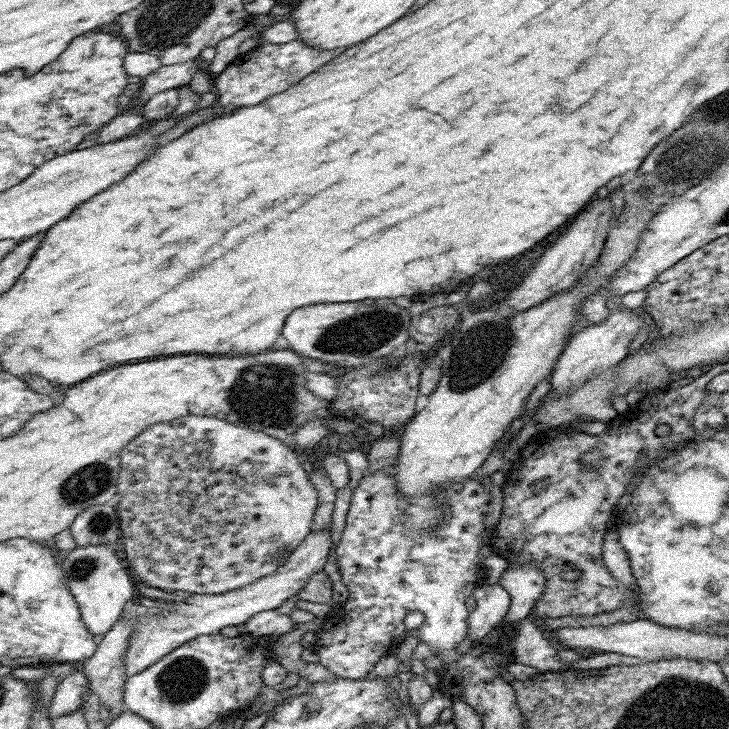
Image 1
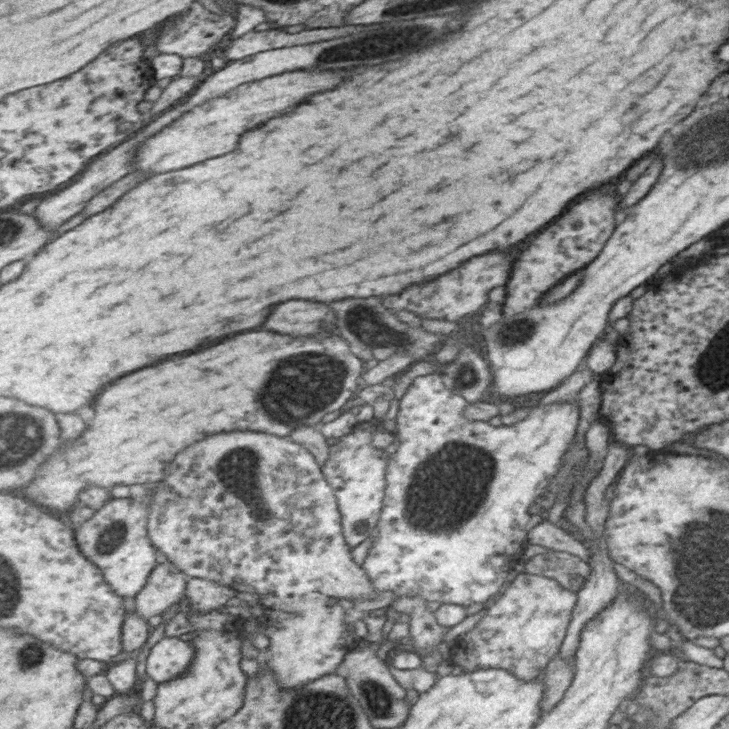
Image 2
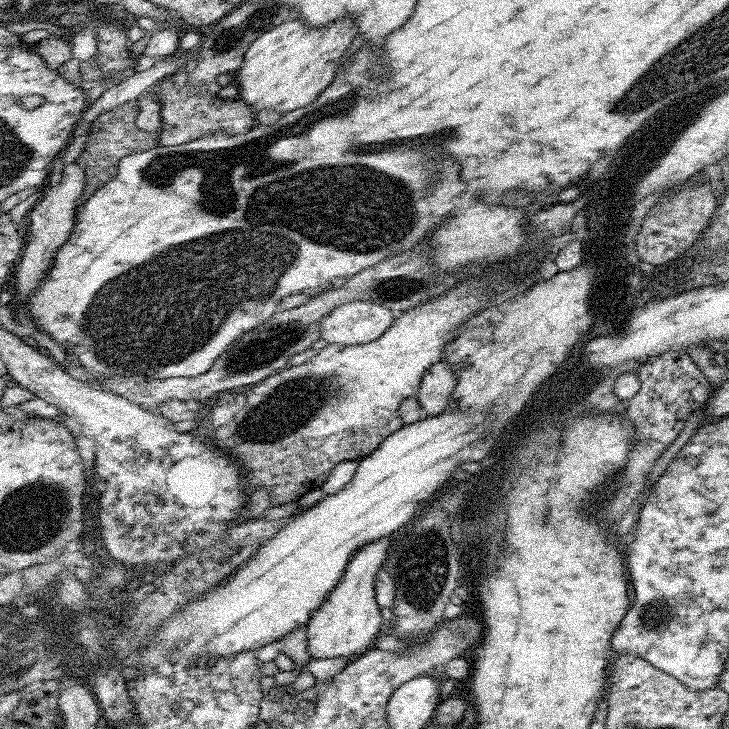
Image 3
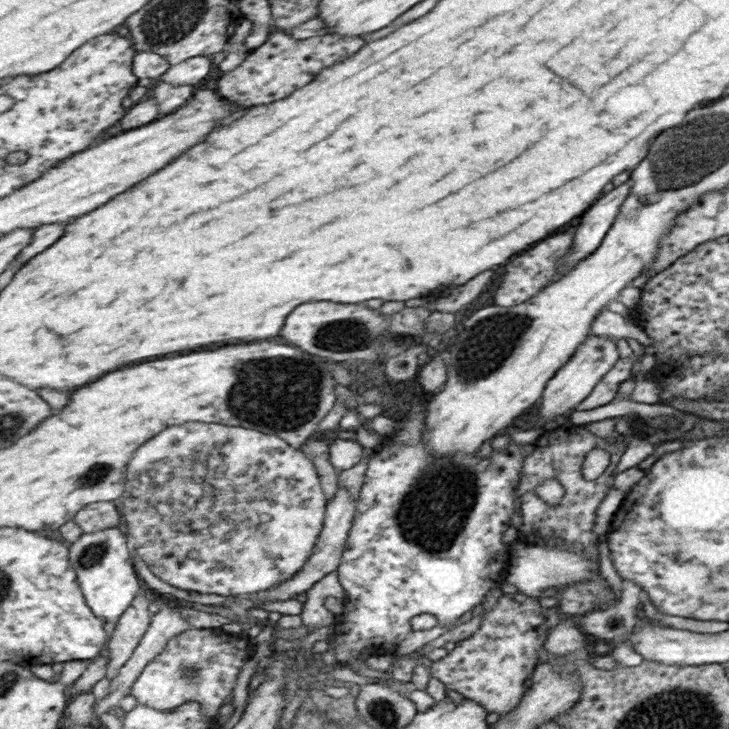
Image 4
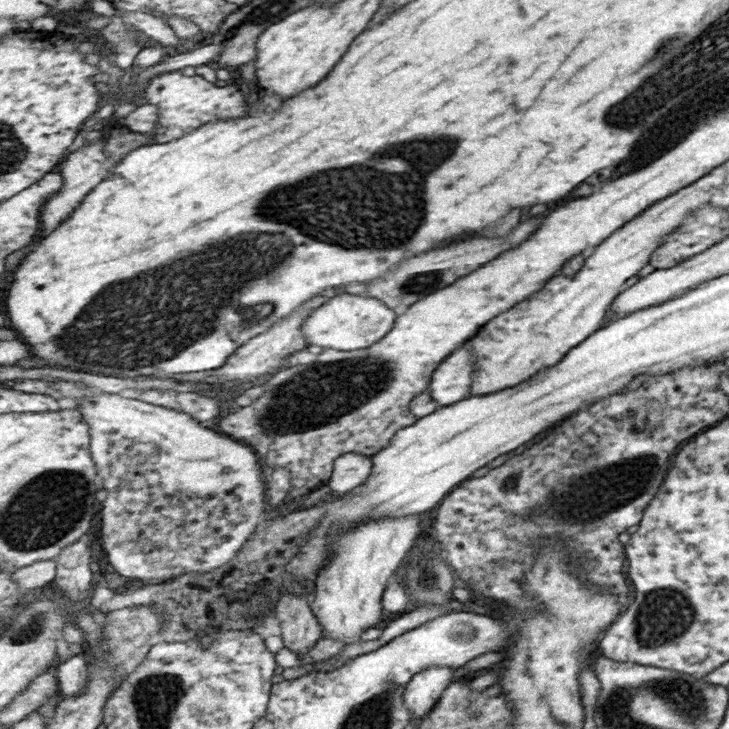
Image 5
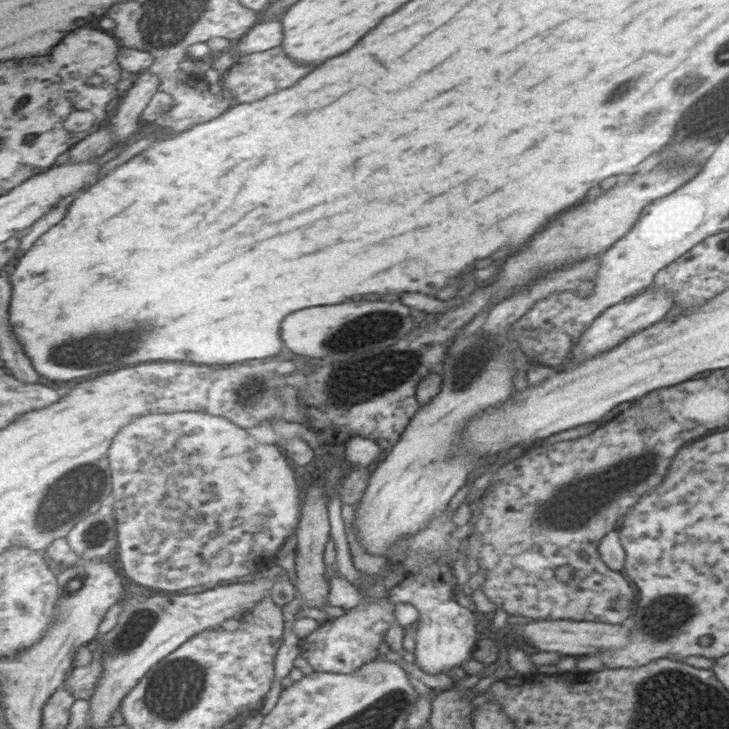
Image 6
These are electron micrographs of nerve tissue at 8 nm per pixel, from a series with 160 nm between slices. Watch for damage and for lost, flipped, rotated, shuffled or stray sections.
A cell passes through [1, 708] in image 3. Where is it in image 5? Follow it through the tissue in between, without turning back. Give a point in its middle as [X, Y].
[45, 687]

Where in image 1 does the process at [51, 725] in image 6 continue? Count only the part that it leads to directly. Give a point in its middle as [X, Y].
[71, 694]

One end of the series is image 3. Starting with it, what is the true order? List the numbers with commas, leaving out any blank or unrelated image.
3, 5, 6, 1, 4, 2

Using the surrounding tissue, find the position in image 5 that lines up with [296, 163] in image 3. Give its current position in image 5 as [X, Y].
[296, 163]

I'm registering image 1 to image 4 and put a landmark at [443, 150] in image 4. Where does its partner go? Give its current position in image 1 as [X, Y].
[443, 150]

